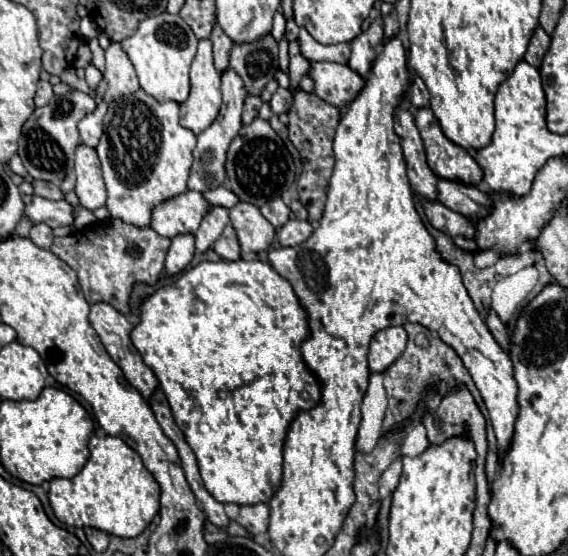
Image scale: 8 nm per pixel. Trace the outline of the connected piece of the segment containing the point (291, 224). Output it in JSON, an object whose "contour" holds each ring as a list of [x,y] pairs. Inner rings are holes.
{"contour":[[[291,219],[287,221],[281,231],[277,233],[277,239],[283,247],[295,247],[303,241],[307,241],[313,233],[313,227],[309,221],[301,221],[301,219]]]}

